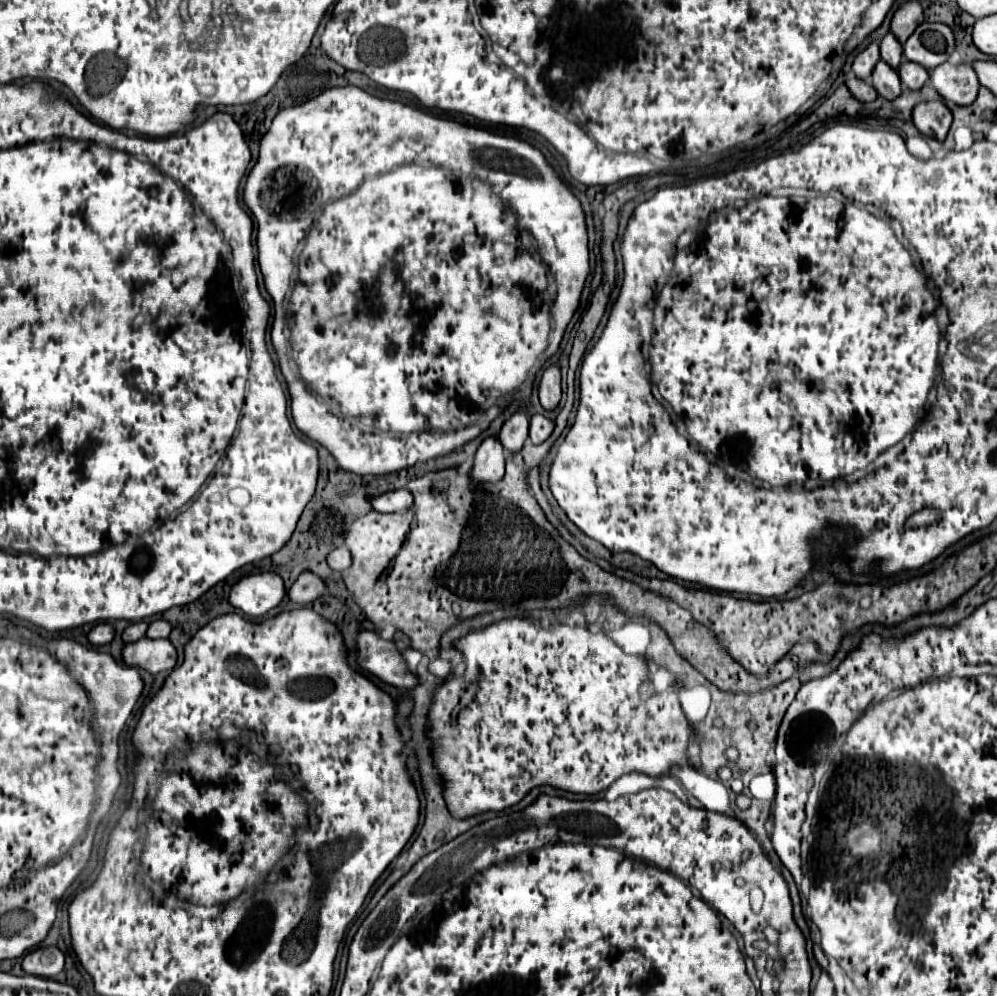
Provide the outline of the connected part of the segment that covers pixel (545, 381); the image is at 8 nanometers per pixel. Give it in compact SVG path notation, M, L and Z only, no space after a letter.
M550 365L548 369L544 369L540 385L538 385L538 395L540 395L540 403L546 411L554 409L560 403L560 367L558 365Z

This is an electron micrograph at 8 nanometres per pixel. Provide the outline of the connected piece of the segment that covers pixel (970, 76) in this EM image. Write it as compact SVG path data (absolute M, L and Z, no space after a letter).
M942 63L930 71L930 85L948 101L970 105L978 95L978 79L970 65Z

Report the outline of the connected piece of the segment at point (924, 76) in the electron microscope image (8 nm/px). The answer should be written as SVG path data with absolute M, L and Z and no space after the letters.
M904 61L898 69L898 75L908 89L920 89L928 81L928 71L922 65L912 61Z

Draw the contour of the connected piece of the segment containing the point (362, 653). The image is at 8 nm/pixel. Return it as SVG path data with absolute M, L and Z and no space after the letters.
M358 631L356 647L358 665L364 671L394 687L410 689L416 685L414 673L408 669L404 657L398 653L392 641L384 641L374 631Z

